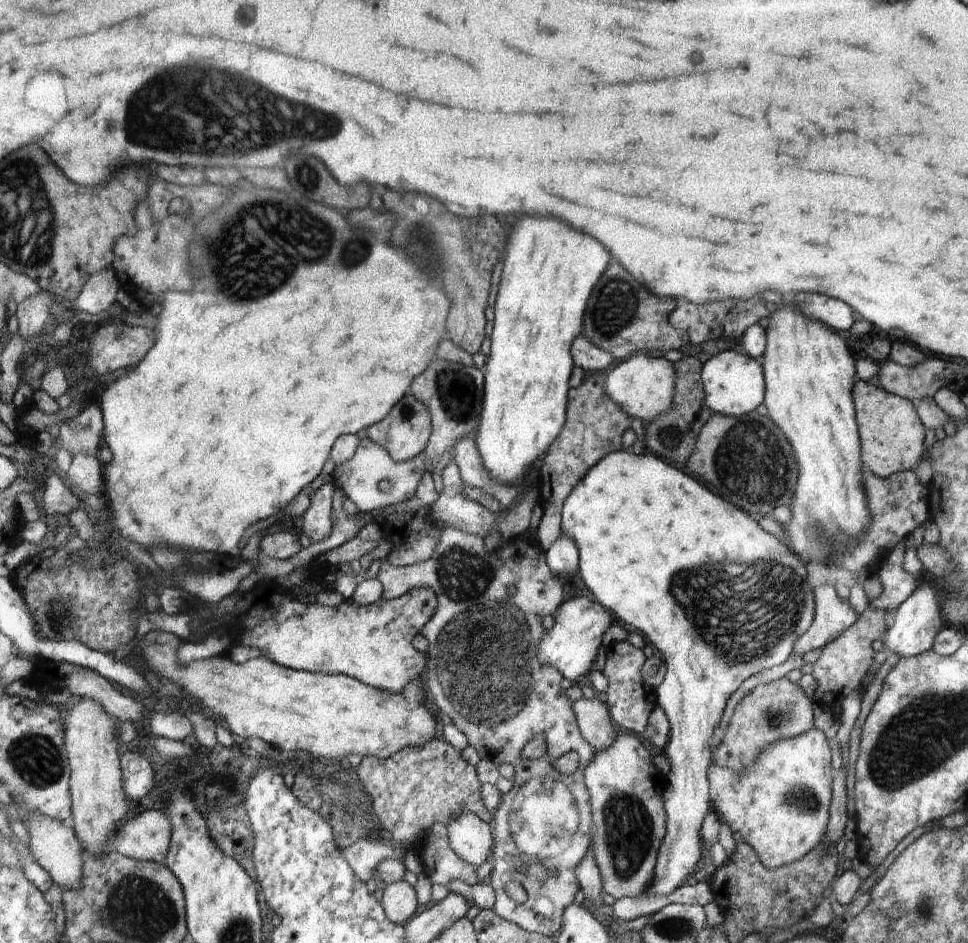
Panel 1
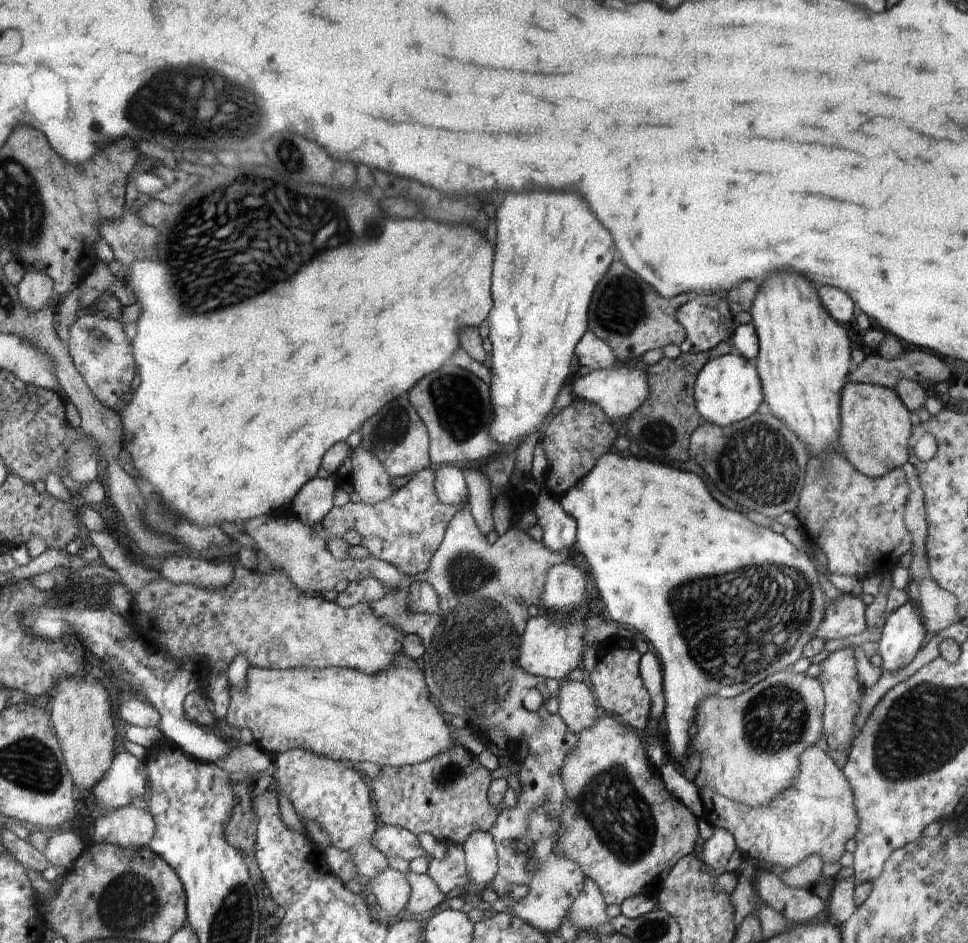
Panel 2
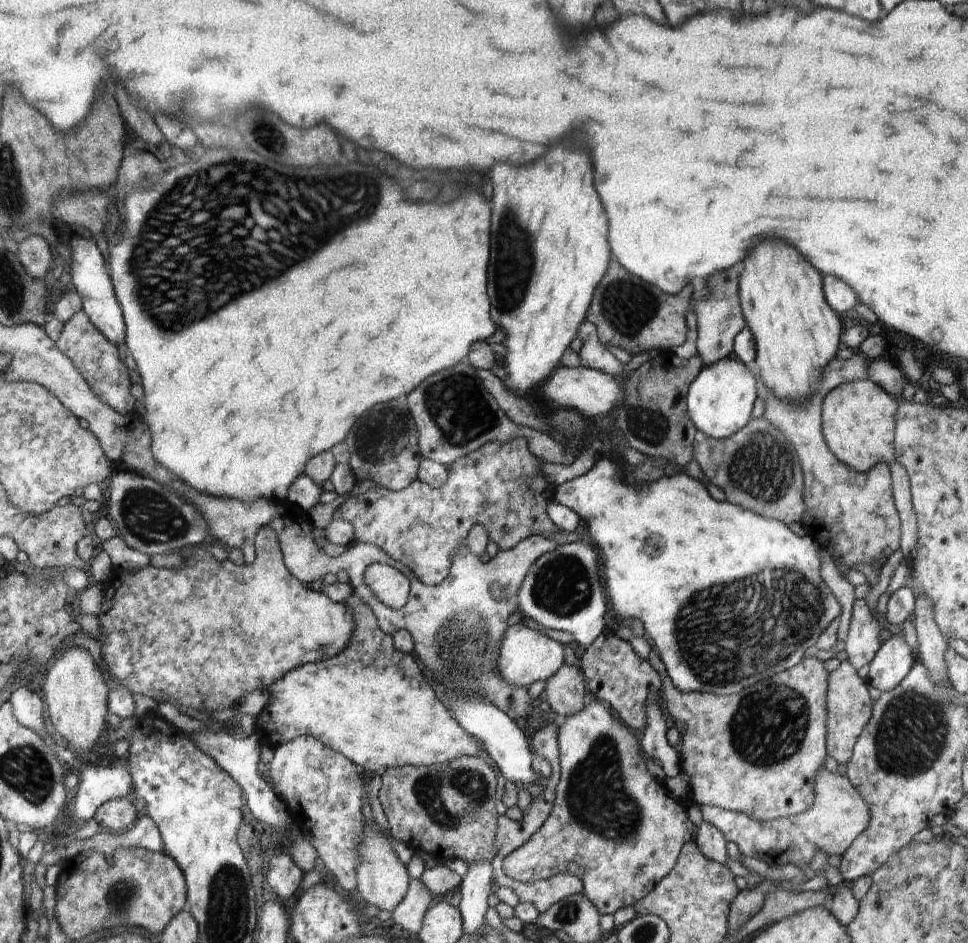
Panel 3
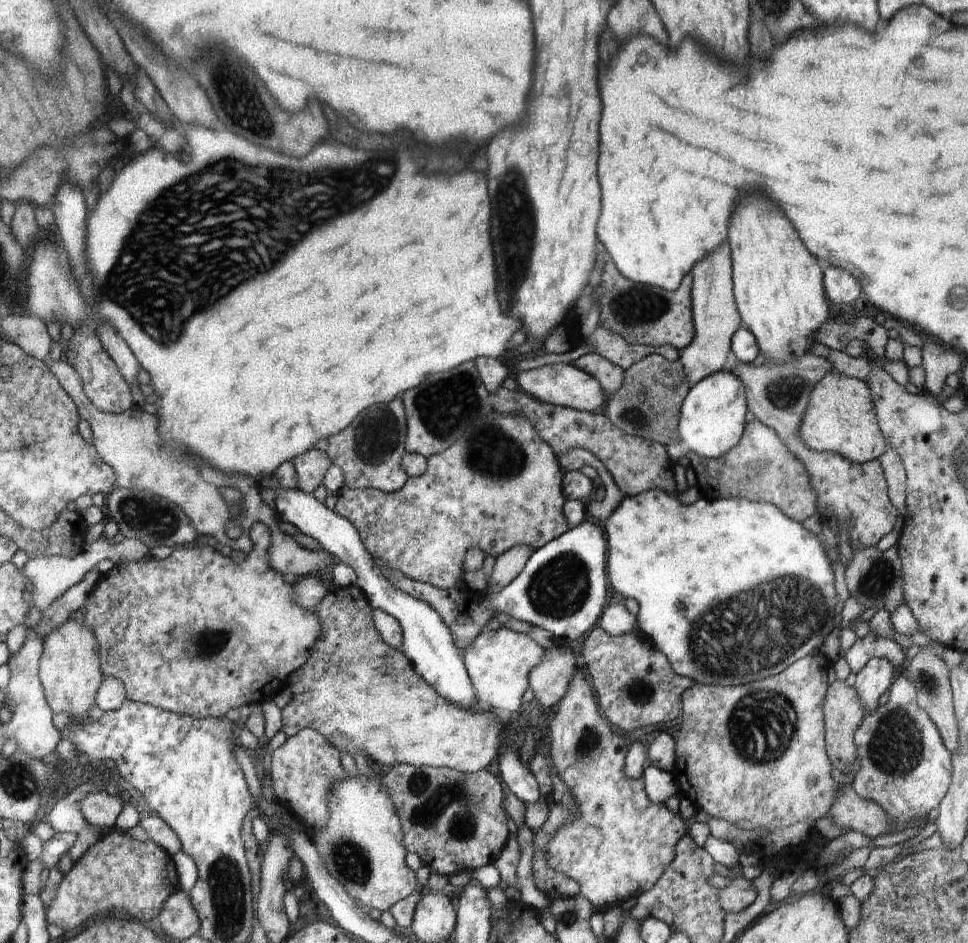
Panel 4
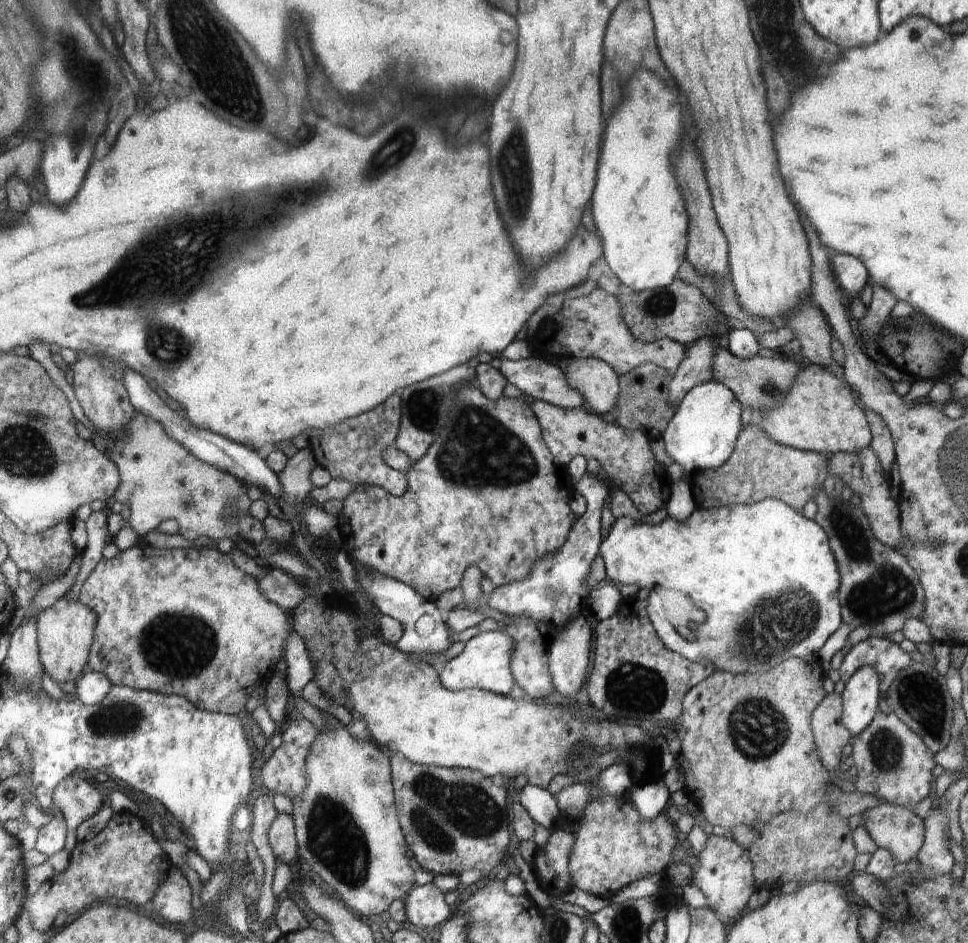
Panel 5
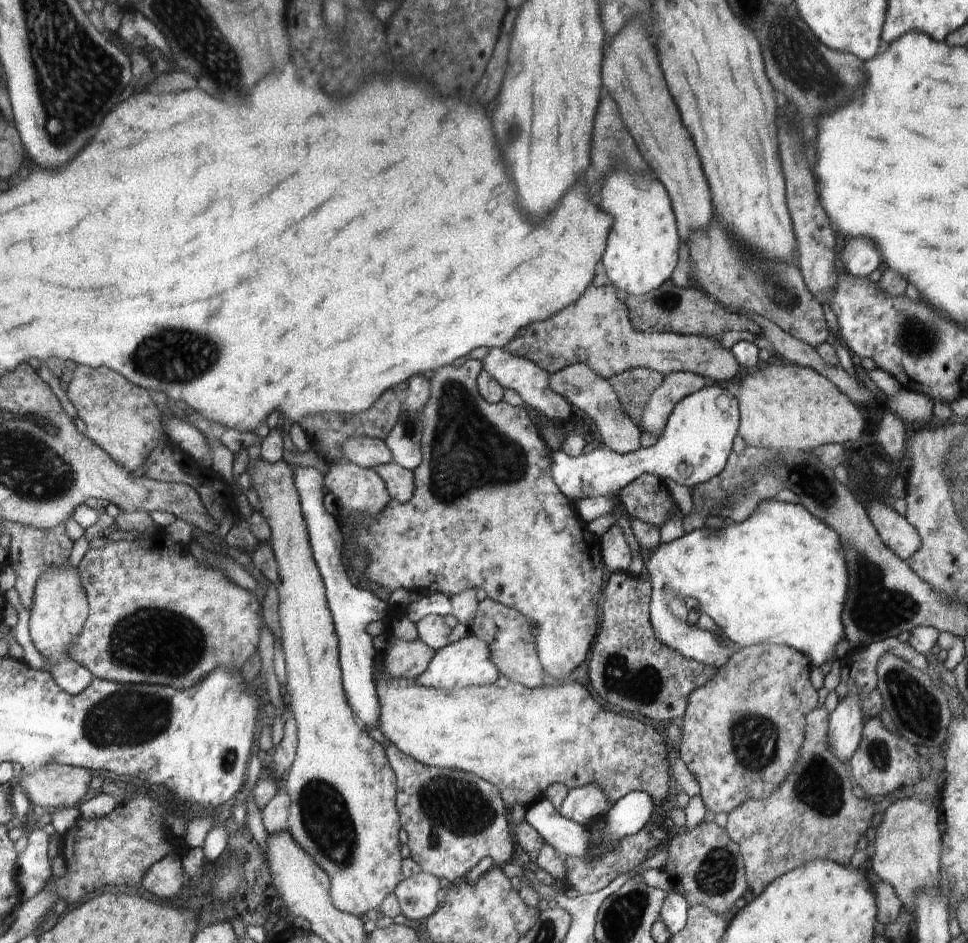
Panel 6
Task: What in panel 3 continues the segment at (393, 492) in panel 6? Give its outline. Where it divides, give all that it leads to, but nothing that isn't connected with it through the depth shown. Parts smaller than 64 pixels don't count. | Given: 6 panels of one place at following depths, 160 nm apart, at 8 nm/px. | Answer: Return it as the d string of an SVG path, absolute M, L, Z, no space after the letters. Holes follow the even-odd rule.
M402 396L394 401L374 405L349 430L345 438L350 453L349 467L356 480L372 480L384 489L399 491L417 480L421 456L420 432L409 409L409 401Z

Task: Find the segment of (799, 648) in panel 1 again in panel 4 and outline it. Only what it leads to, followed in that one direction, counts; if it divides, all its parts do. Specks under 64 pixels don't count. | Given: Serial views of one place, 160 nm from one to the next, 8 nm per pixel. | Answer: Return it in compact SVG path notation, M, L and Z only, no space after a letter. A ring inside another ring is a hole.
M868 631L863 638L858 637L851 648L842 653L851 672L857 673L864 668L872 657L880 657L895 666L897 675L901 674L907 664L903 648L892 637L881 637Z

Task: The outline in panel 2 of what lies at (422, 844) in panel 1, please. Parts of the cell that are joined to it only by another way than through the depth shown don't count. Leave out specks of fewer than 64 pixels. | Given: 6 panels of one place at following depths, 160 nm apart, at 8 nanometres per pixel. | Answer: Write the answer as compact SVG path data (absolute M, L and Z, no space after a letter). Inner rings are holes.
M454 843L446 844L446 848L448 850L441 859L432 858L426 872L444 894L455 886L470 884L463 849Z

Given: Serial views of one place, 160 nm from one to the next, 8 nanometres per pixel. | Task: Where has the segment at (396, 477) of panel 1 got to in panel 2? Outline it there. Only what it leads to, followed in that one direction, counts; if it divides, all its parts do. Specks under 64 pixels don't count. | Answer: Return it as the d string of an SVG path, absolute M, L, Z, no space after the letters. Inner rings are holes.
M362 445L351 449L346 460L337 468L334 477L337 488L347 492L353 503L368 503L370 505L381 503L393 497L393 494L398 490L392 486L394 477L385 469L381 459Z

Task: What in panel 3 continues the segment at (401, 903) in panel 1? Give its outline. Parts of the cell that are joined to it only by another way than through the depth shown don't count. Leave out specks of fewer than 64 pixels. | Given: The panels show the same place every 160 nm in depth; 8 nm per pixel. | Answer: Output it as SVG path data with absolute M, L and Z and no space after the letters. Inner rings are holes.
M365 821L365 839L359 846L361 863L357 868L357 889L367 904L377 906L380 910L392 912L406 894L408 878L404 863L396 856L388 839L381 833L379 826L370 827Z

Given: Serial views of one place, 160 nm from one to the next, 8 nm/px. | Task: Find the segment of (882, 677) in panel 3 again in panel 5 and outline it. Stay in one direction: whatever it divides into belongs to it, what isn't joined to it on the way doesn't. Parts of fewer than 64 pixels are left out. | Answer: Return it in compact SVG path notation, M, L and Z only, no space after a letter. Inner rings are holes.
M863 666L847 680L841 694L841 721L853 738L878 714L878 703L883 697L879 686L878 673L874 667Z

